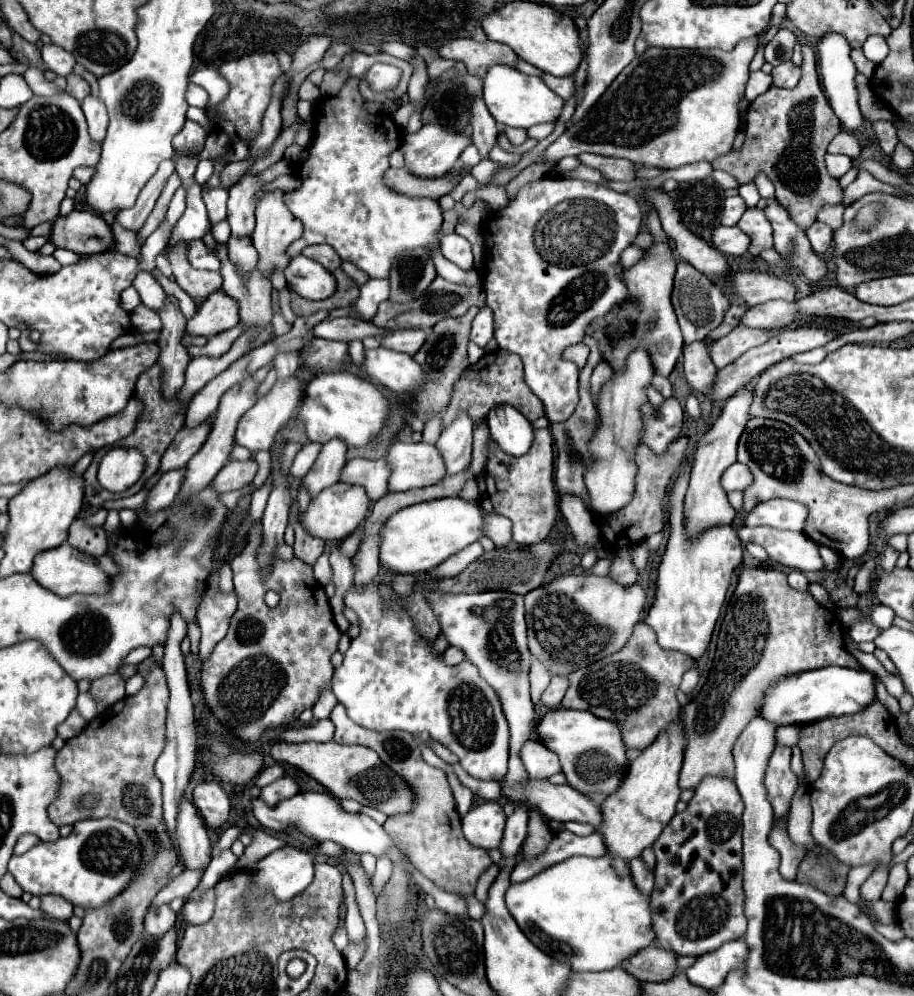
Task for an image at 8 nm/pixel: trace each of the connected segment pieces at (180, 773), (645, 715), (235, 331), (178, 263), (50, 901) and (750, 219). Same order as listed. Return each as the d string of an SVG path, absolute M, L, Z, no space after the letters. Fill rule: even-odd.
M175 613L171 617L171 629L169 629L169 637L165 643L165 657L163 657L163 671L169 683L169 691L171 691L171 699L169 699L169 715L167 715L167 745L161 753L161 757L155 763L155 775L159 777L159 781L163 783L163 821L169 833L171 843L175 845L175 827L177 827L177 813L179 813L179 803L183 799L183 793L189 785L189 777L195 769L195 755L197 755L197 743L195 743L195 727L193 727L193 703L191 703L191 695L189 695L189 685L187 685L187 673L185 673L185 661L181 655L181 639L187 635L187 625L185 621L179 617L179 613Z
M641 621L635 627L629 643L619 653L613 653L569 675L569 689L561 705L565 709L591 711L601 719L615 721L621 729L625 747L643 751L667 725L679 719L681 705L677 701L677 689L681 685L683 673L693 667L695 659L689 655L661 649L655 639L655 631L651 631L651 627ZM603 681L609 681L611 687L603 689Z
M239 323L237 327L233 327L233 329L229 329L229 331L225 331L225 333L220 333L214 337L209 337L209 341L207 341L207 345L203 345L203 347L190 345L187 347L188 354L190 357L220 357L227 353L229 349L231 349L231 345L233 345L233 341L239 337L243 333L243 325Z
M179 241L179 243L175 243L171 247L171 251L163 251L163 255L171 263L173 277L179 283L179 287L185 289L193 297L193 301L201 301L207 295L211 295L211 293L221 289L223 277L217 271L193 269L189 259L187 259L187 249L189 249L187 243Z
M47 895L41 897L41 909L47 917L57 919L57 921L69 921L73 915L73 905L67 903L67 899L59 897L59 895Z
M749 207L737 225L751 237L751 245L749 245L751 255L759 255L761 249L773 247L773 229L763 209Z

